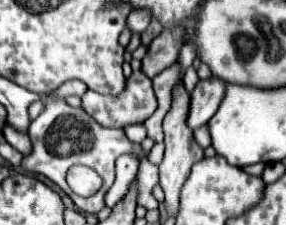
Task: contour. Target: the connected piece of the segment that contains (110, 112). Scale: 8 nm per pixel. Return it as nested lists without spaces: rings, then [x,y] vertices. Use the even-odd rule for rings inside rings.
[[[134,71],[126,79],[126,89],[116,97],[88,89],[82,97],[82,109],[104,127],[144,123],[156,111],[152,79],[144,77],[144,71]]]

